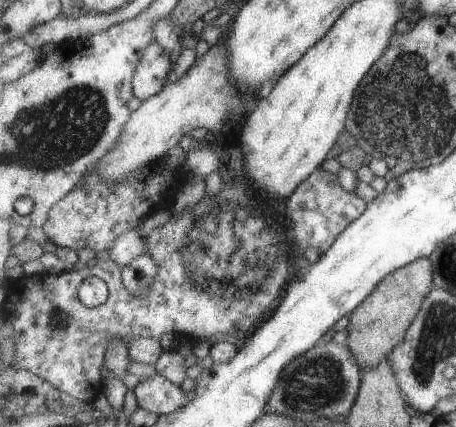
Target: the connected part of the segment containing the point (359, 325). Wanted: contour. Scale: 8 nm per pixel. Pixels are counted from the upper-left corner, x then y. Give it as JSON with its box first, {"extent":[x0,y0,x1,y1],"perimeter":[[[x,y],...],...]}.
{"extent":[345,257,434,371],"perimeter":[[[421,257],[393,271],[377,285],[377,288],[351,314],[345,327],[349,338],[347,346],[362,371],[376,367],[403,342],[409,327],[423,307],[425,297],[434,284],[434,266],[429,257]]]}

